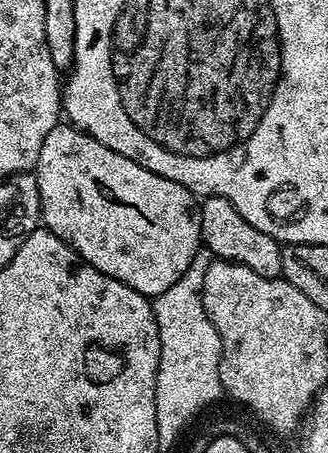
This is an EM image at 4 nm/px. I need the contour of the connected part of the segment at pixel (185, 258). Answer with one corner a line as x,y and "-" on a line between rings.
59,122
55,128
48,130
48,138
44,138
44,146
40,146
40,158
38,159
38,167
36,169
36,183
38,186
40,220
45,228
52,234
60,237
65,244
70,245
93,268
100,270
104,274
108,274
112,278
116,278
116,282
124,282
124,286
132,286
132,290
136,290
142,296
153,298
164,294
164,290
168,290
168,286
175,284
195,263
194,255
197,254
198,248
200,252
200,245
202,244
202,231
200,230
200,222
198,221
199,205
196,203
194,193
189,192
184,186
172,182
160,174
152,174
152,170
148,170
144,166
132,162
132,158
124,158
124,154
116,154
116,150
104,146
104,142
96,142
96,138
92,138
86,132
75,128
73,124

